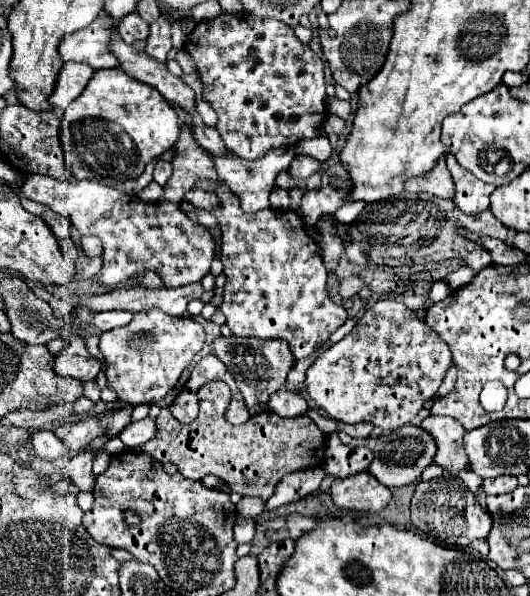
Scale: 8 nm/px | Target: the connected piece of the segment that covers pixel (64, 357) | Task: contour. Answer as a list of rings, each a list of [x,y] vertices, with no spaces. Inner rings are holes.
[[[66,329],[62,330],[61,337],[66,340],[66,348],[64,348],[64,354],[60,352],[56,356],[54,372],[58,376],[76,378],[80,382],[94,380],[98,376],[98,372],[102,370],[102,364],[88,354],[86,344],[84,344],[84,338],[76,336],[70,330],[67,332]]]

